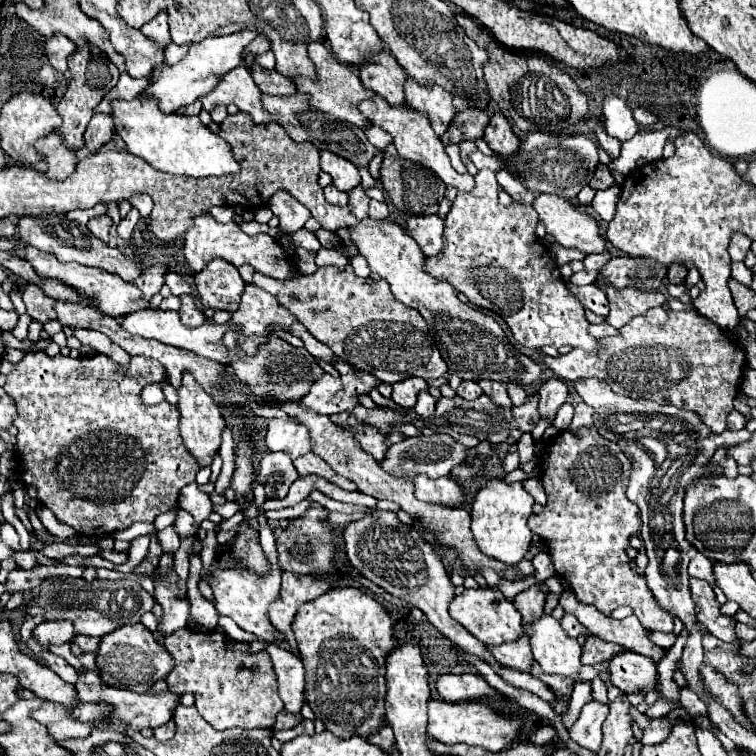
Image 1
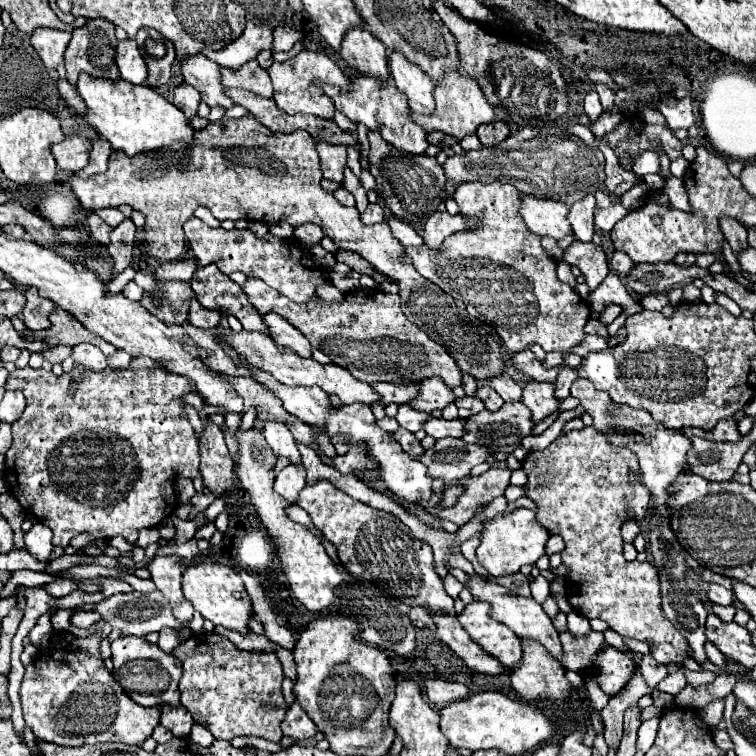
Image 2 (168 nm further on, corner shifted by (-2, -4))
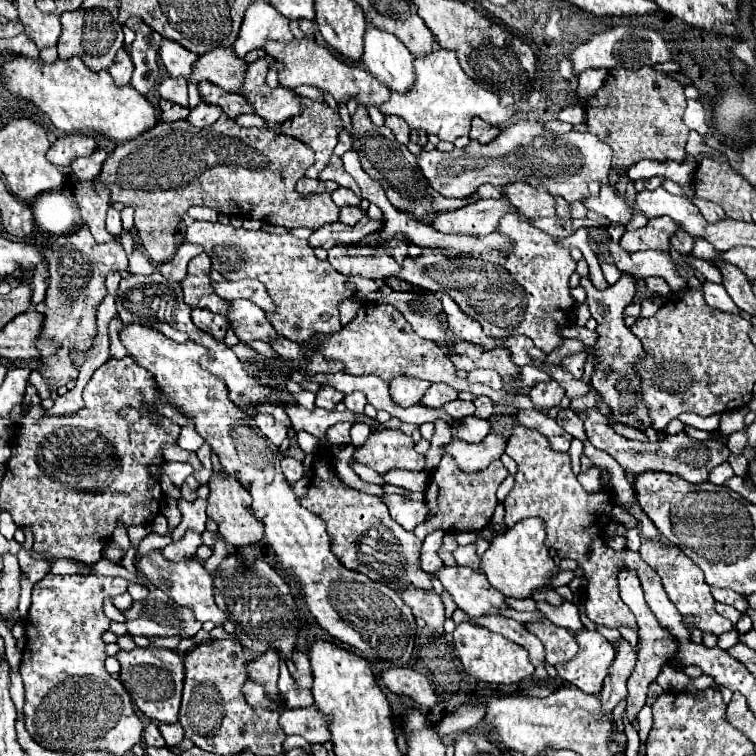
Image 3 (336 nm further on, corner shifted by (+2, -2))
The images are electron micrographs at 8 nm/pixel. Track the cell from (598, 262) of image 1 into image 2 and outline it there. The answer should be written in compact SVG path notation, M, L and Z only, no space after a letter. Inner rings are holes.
M614 252L612 254L612 258L610 258L610 268L616 272L616 274L620 274L620 276L626 276L628 272L630 272L630 268L632 268L632 260L628 258L628 254L626 252Z

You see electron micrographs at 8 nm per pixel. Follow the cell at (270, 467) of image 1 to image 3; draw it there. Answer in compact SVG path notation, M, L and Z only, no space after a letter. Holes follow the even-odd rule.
M282 458L280 466L282 466L282 472L284 472L288 484L294 484L294 482L298 482L298 480L304 476L302 462L298 462L298 460L294 460L294 458Z

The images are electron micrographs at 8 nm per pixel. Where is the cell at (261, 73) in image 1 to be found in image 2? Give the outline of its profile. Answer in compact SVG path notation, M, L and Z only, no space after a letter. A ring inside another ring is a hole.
M256 60L240 66L240 70L236 70L236 72L222 68L222 80L224 80L226 88L244 88L244 90L250 90L264 98L272 98L272 94L274 94L268 72L264 68L260 68L260 64Z

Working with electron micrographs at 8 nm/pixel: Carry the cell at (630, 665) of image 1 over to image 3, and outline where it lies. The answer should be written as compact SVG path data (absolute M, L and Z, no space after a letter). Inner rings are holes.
M580 630L574 636L578 642L578 654L570 662L556 664L558 676L586 694L600 694L616 650L596 630Z

